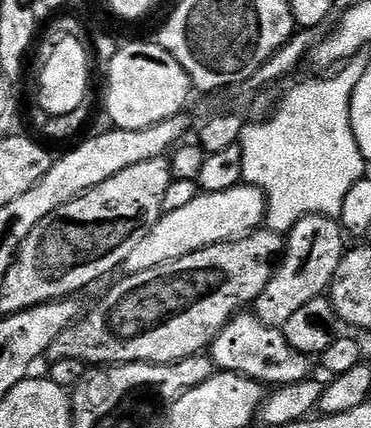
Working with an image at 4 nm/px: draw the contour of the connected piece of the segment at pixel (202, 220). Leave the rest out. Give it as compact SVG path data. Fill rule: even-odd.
M238 186L219 194L201 192L180 210L162 214L159 222L151 226L147 238L143 238L143 242L139 242L139 246L127 254L123 265L124 275L143 274L143 270L151 270L155 266L175 262L187 254L195 254L195 250L249 236L265 224L265 206L265 196L260 190L248 186Z

